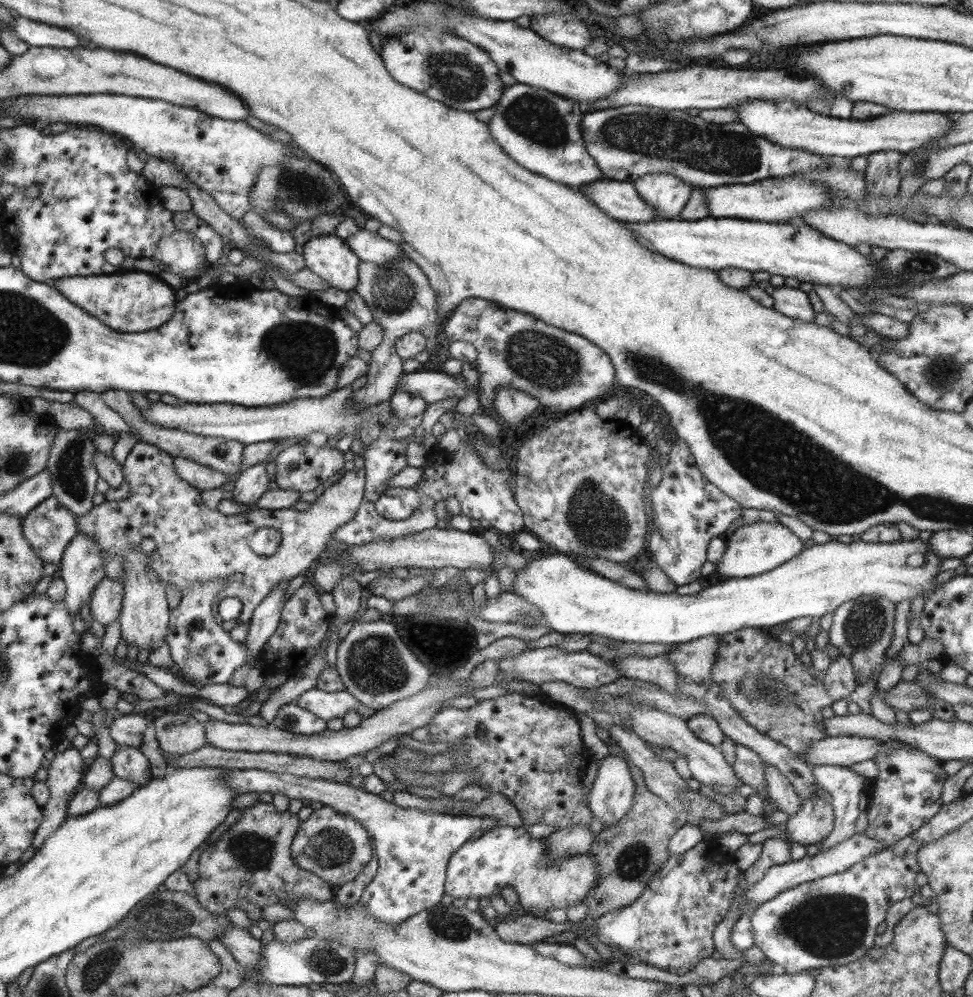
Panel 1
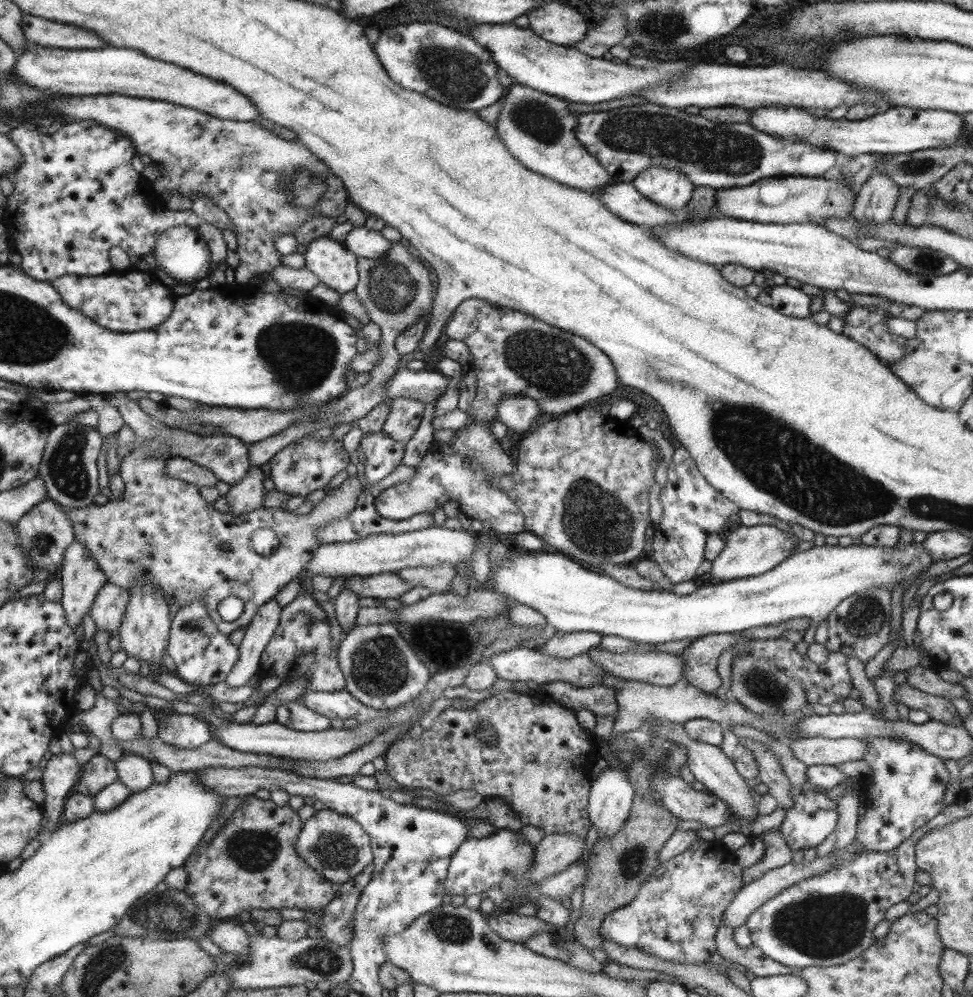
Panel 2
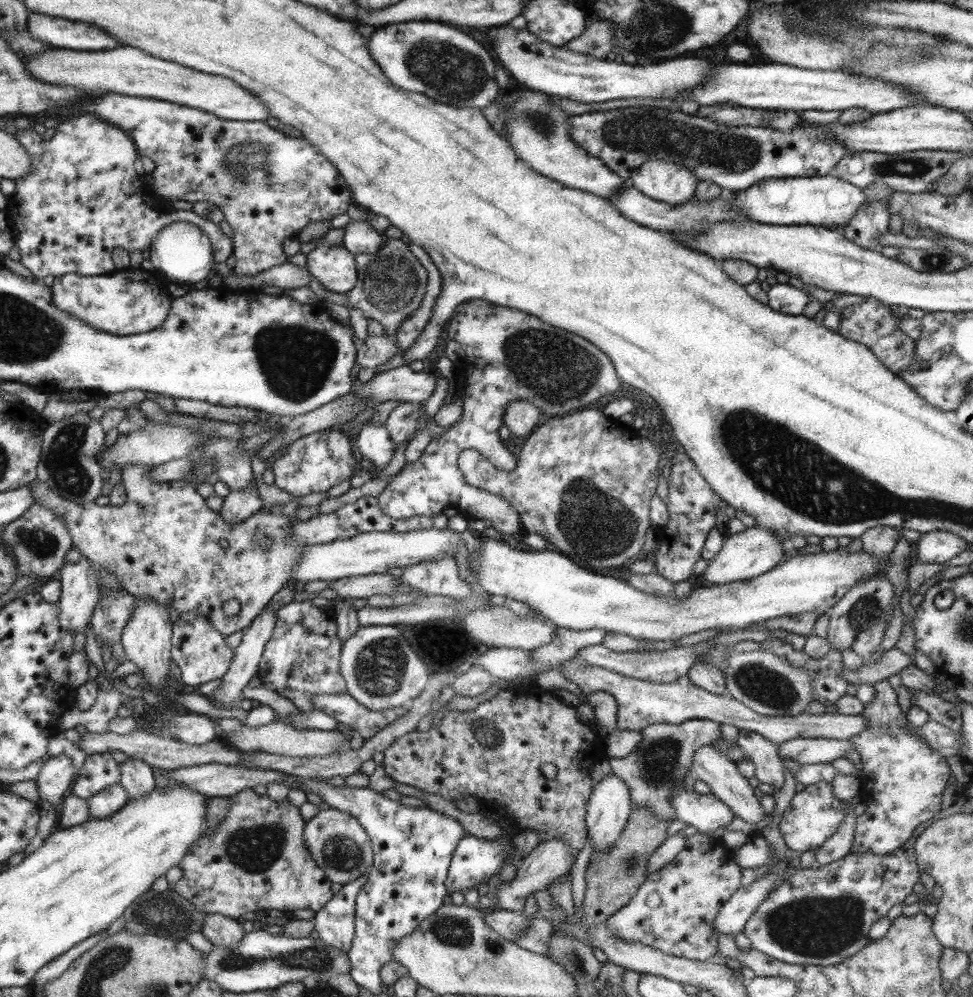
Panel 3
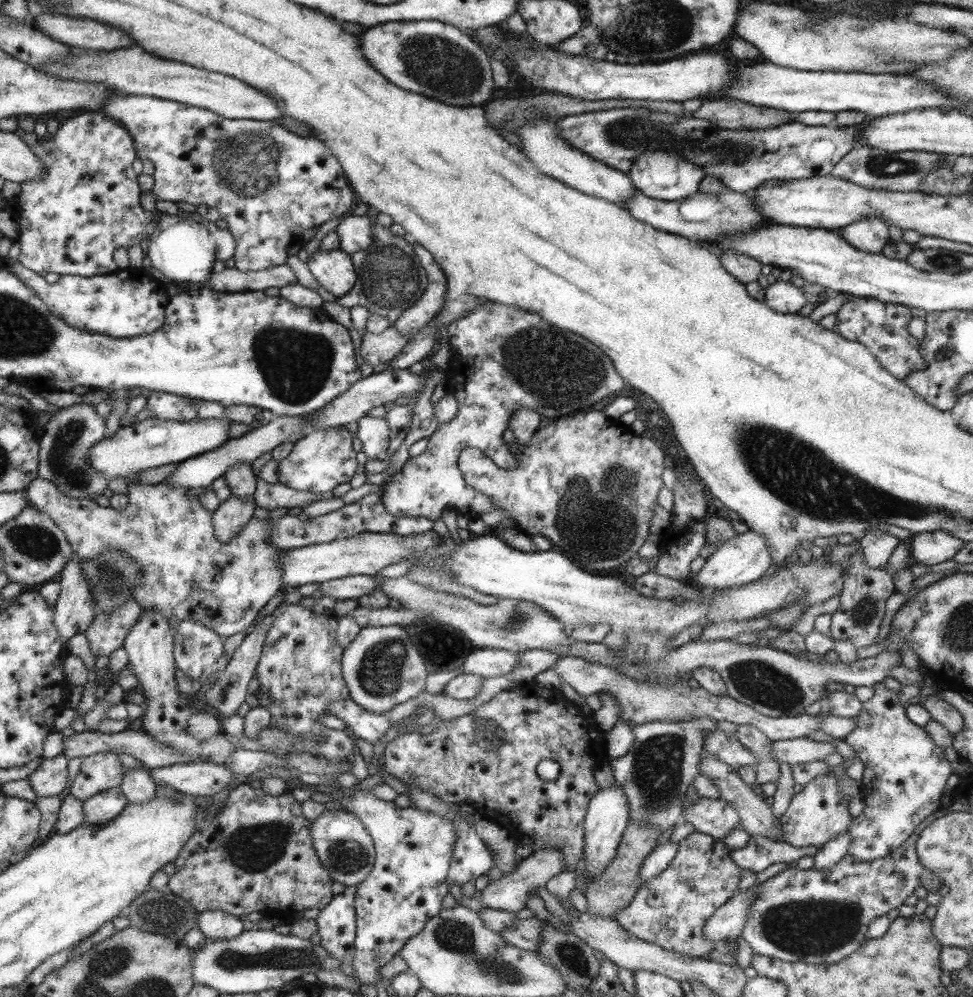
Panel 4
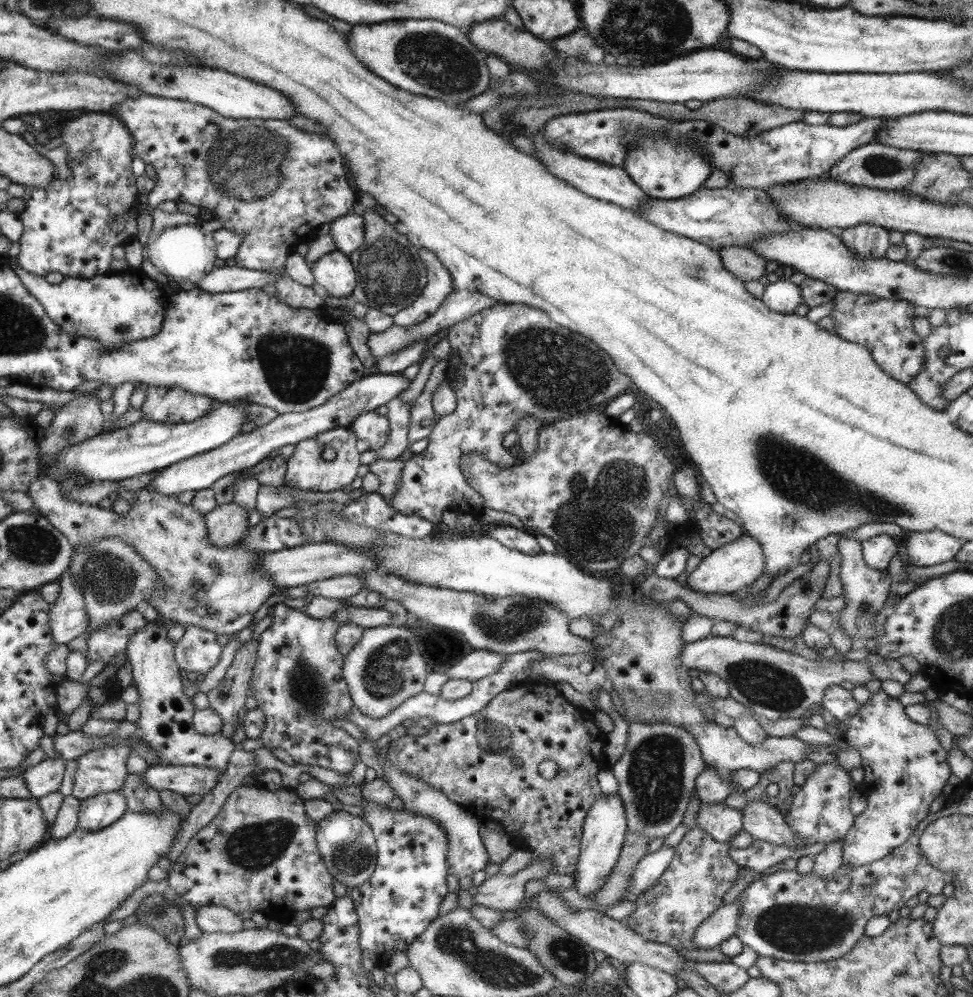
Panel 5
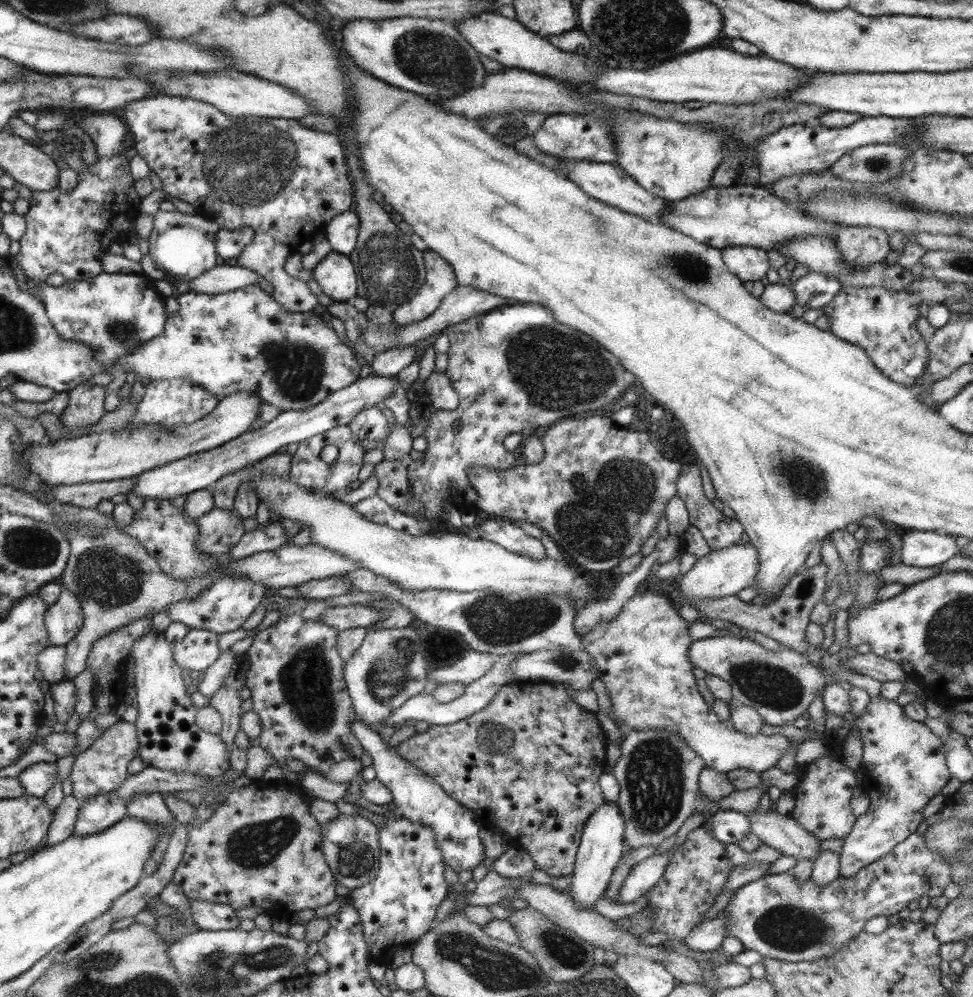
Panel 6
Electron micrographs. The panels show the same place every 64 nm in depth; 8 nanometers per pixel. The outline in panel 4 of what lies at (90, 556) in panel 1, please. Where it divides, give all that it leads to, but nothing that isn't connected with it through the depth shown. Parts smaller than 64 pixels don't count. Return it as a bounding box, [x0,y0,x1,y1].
[53,554,95,642]

